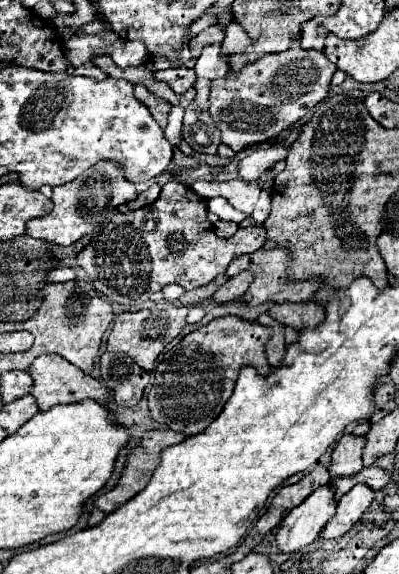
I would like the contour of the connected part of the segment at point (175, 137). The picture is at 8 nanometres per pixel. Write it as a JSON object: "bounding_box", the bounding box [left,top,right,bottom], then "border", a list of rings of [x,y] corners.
{"bounding_box":[165,118,181,146],"border":[[[169,118],[167,126],[165,126],[165,138],[177,146],[181,140],[181,118]]]}

